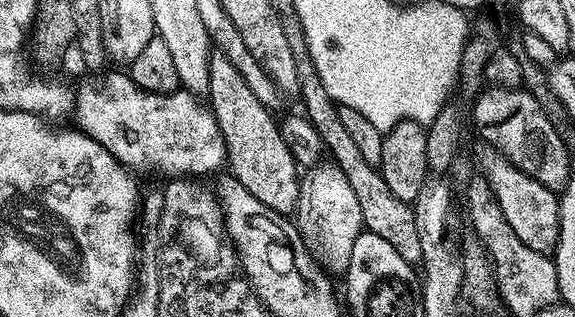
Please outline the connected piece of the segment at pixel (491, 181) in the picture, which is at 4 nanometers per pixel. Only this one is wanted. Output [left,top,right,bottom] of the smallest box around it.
[475,141,559,256]

